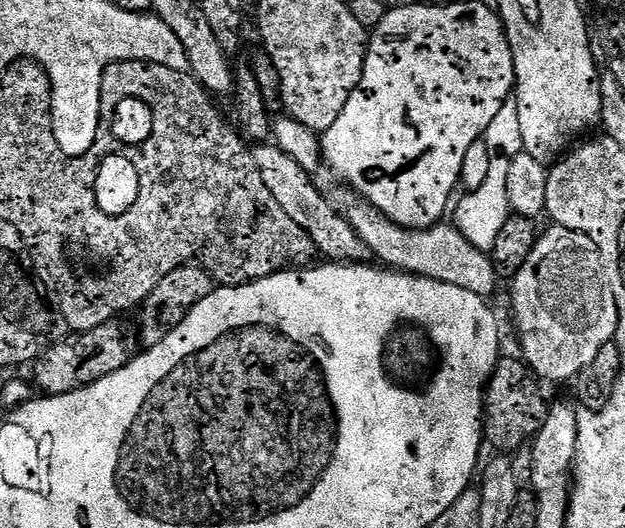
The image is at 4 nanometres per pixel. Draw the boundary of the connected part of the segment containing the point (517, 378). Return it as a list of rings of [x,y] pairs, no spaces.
[[[499,357],[483,405],[483,437],[497,453],[515,453],[514,450],[526,446],[541,430],[550,406],[538,385],[539,381],[519,357]]]

